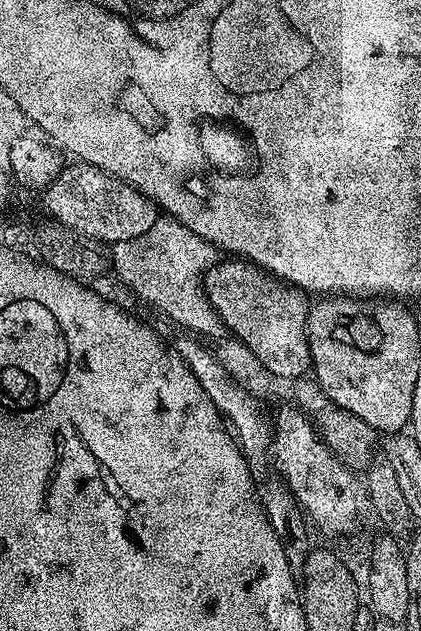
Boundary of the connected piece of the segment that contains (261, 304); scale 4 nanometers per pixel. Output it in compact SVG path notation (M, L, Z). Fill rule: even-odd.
M229 261L212 269L205 282L208 298L224 327L247 345L266 368L292 380L302 379L312 369L307 339L308 295L253 262Z

